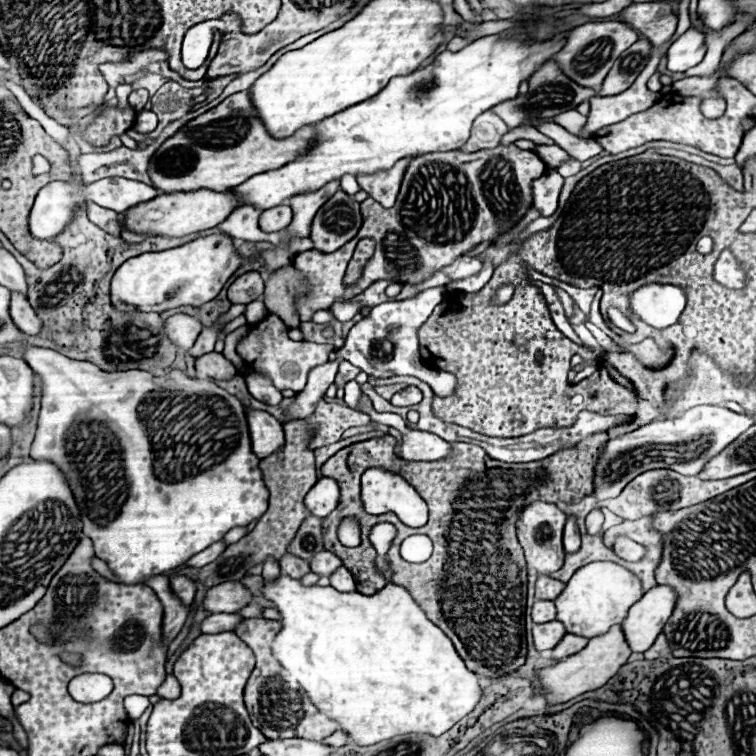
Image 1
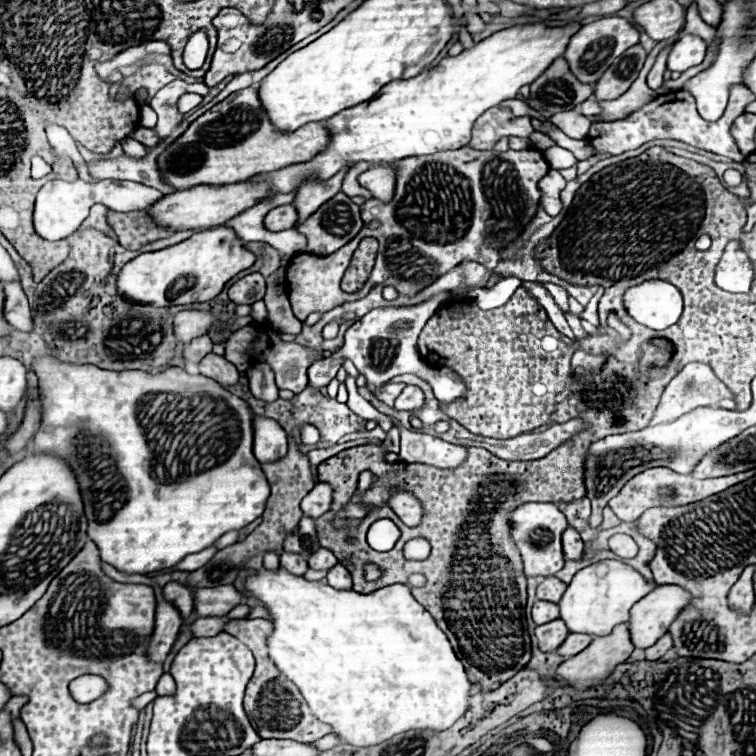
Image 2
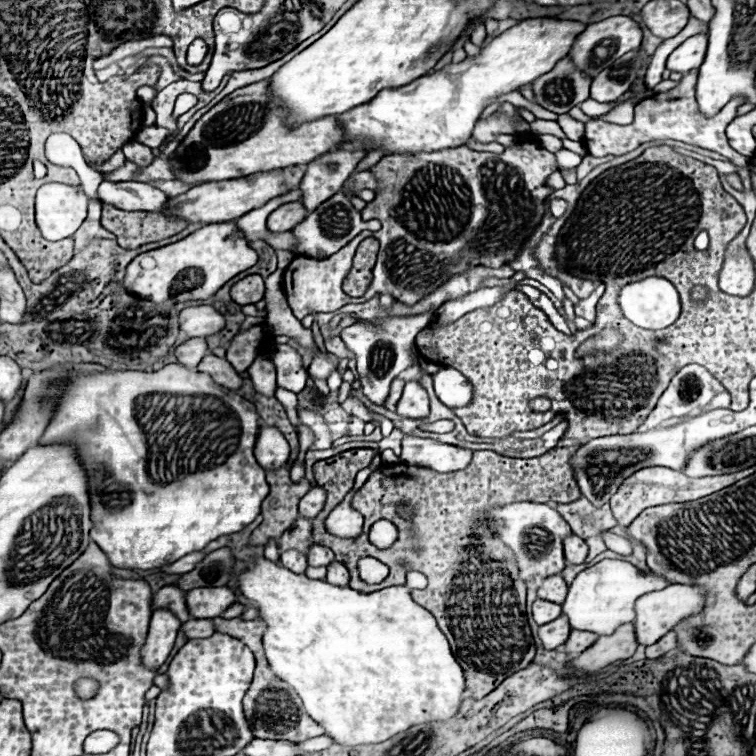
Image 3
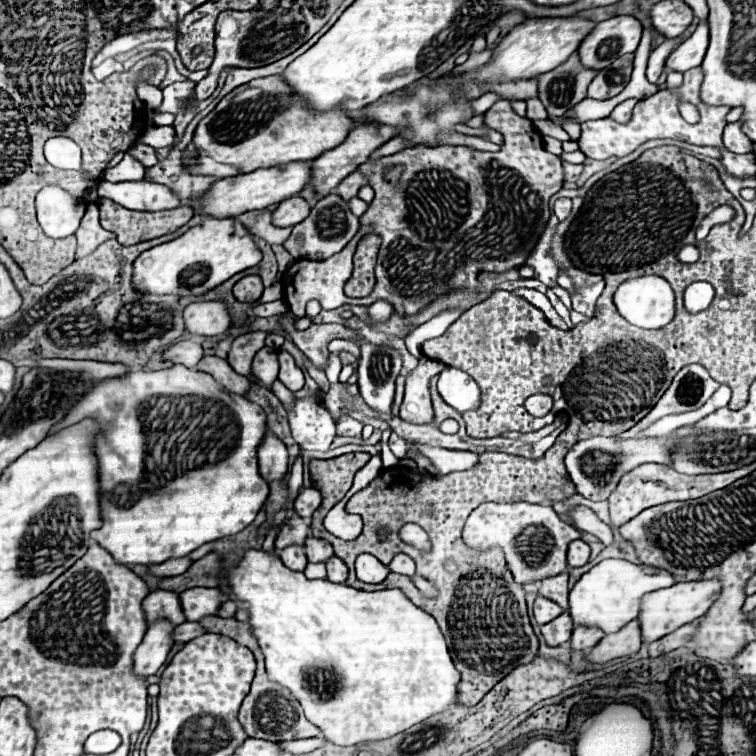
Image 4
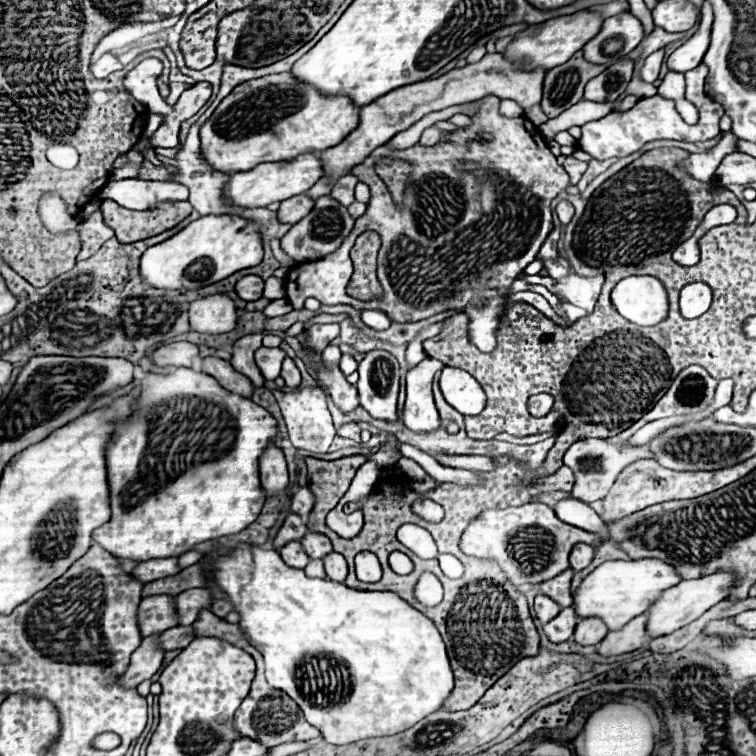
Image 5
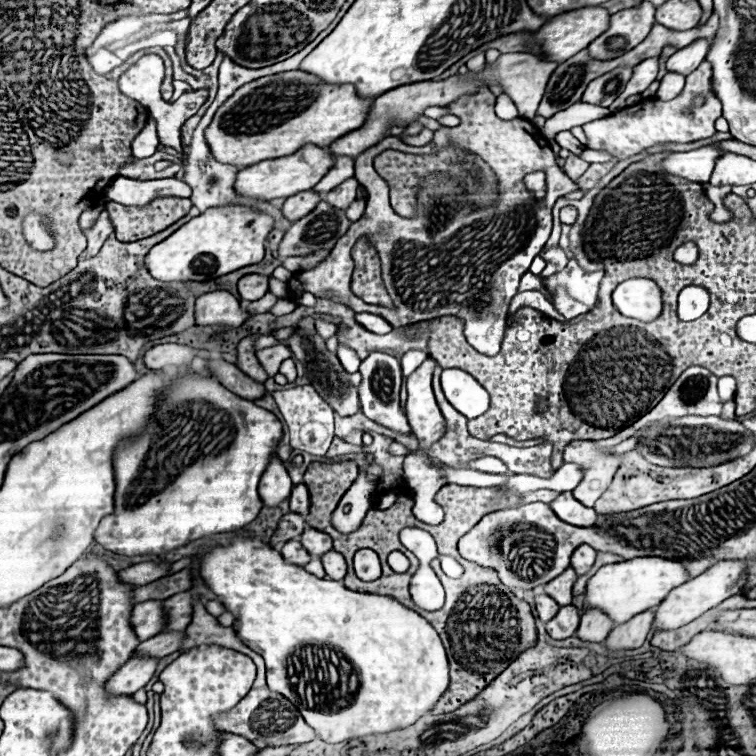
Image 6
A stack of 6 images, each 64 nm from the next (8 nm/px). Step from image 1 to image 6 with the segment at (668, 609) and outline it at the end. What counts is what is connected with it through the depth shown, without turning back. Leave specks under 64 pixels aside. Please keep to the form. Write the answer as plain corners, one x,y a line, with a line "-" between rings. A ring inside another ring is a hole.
722,560
718,564
714,564
712,568
708,568
704,574
688,580
686,584
680,584
678,588
672,588
672,592
654,608
654,630
676,630
692,620
696,620
698,616
702,616
706,610
718,606
720,602
724,602
730,596
740,594
742,586
746,584
746,566
738,560

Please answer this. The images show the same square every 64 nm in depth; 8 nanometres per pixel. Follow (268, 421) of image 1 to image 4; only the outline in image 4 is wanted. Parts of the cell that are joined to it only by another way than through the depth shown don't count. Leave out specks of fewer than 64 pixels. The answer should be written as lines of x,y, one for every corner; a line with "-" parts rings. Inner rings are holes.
266,430
264,440
258,446
258,464
266,482
280,480
286,476
286,468
288,468
286,444
270,430

